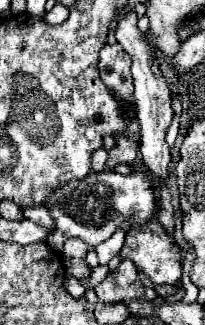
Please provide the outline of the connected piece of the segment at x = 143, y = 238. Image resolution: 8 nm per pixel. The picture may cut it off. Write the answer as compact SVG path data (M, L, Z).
M160 223L126 235L120 255L132 259L152 283L176 283L182 275L182 249Z

